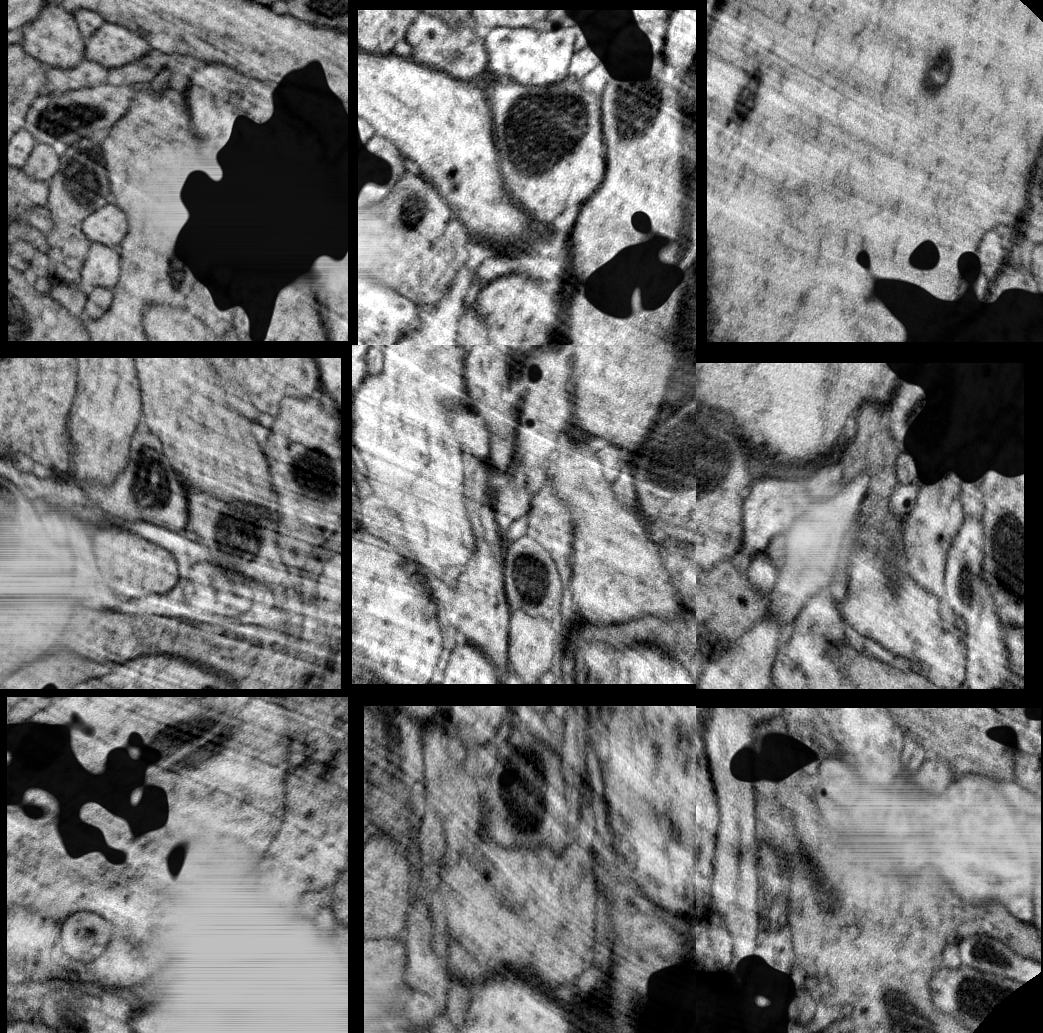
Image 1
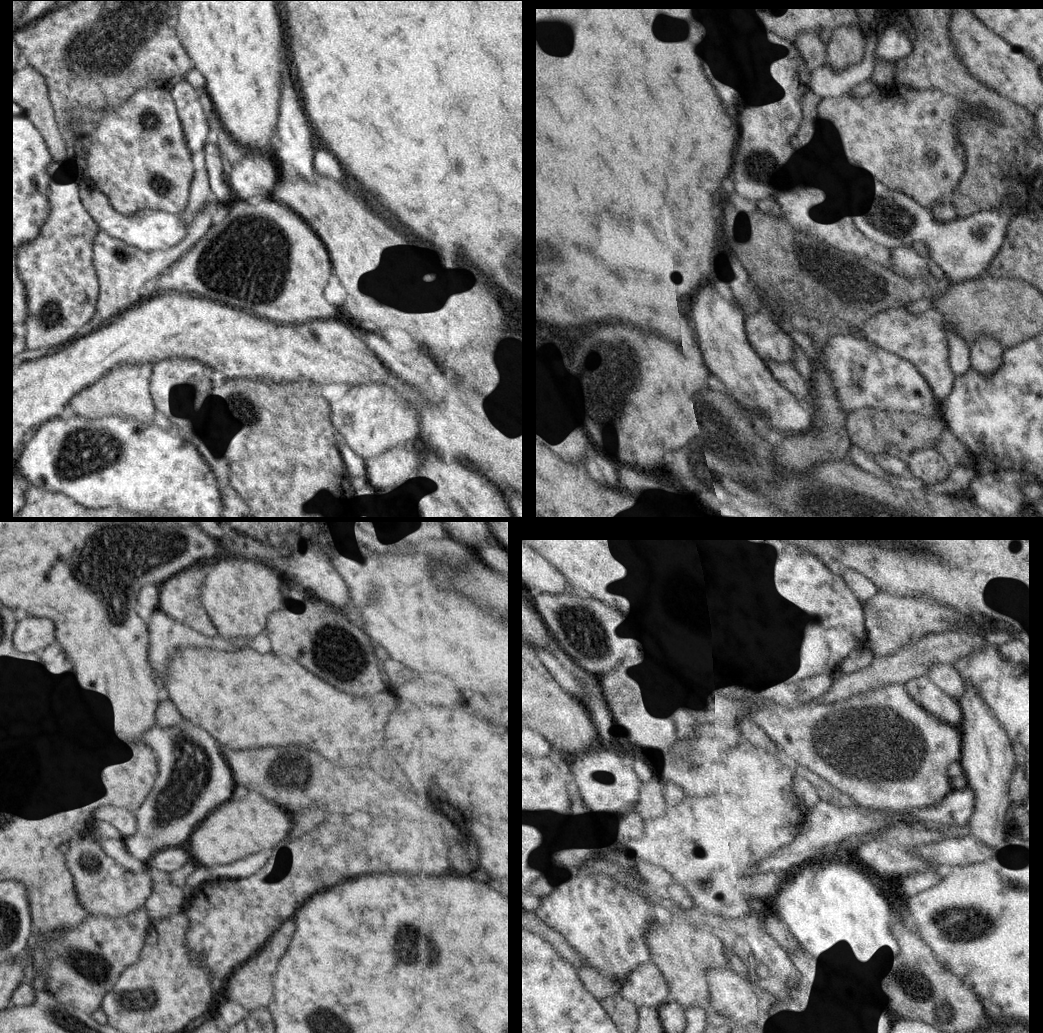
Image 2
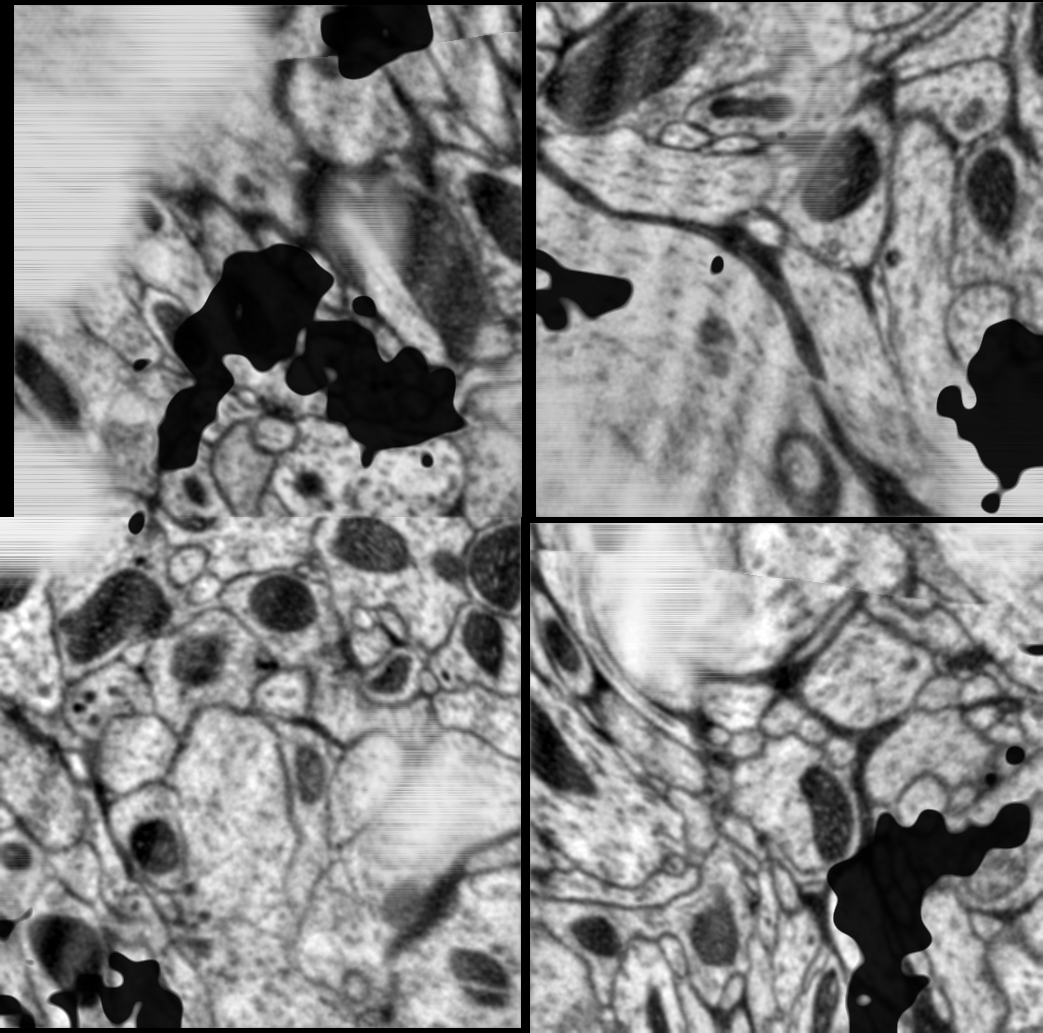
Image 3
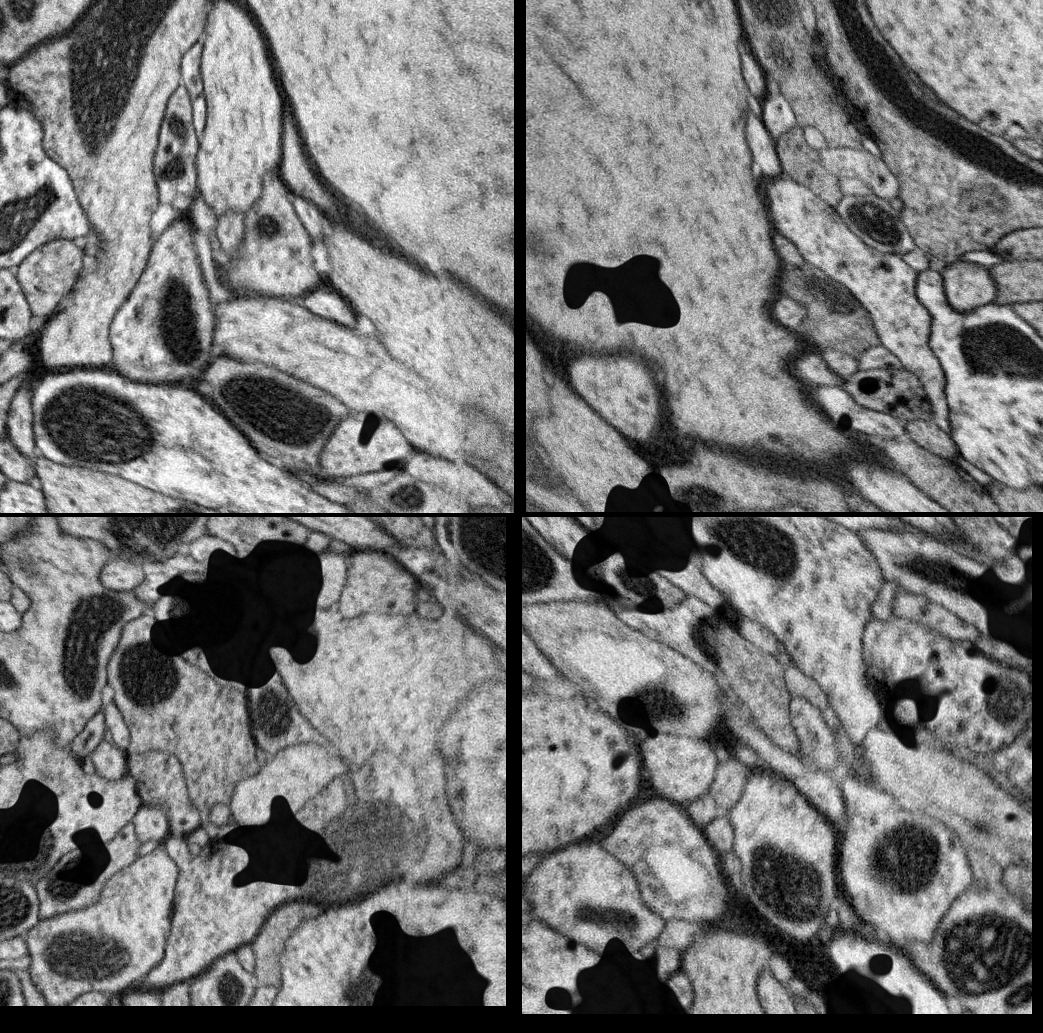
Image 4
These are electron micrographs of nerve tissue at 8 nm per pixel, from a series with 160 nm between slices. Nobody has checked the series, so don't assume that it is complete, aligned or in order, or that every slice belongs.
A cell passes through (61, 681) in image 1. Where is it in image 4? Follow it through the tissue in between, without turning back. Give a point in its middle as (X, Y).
(268, 945)

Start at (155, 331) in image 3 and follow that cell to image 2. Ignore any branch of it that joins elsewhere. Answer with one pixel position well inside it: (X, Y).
(965, 249)

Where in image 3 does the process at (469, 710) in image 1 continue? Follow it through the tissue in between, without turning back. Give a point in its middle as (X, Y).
(738, 706)

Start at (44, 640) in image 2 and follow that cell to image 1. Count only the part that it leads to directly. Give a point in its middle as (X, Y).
(107, 225)

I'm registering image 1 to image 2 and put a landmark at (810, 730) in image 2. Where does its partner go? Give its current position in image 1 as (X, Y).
(623, 950)

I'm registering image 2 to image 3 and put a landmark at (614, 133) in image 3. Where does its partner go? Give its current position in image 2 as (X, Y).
(184, 33)

